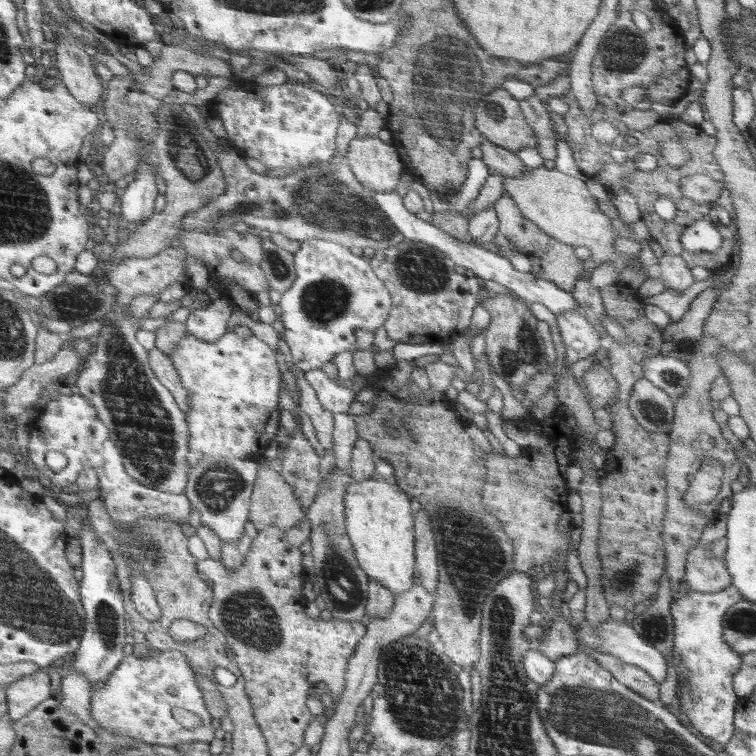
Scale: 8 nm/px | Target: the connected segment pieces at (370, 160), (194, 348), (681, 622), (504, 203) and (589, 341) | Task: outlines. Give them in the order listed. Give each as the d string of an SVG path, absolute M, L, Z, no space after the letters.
M354 137L345 154L357 175L358 182L370 191L390 192L400 180L402 162L397 147L384 144L377 137Z
M227 332L223 334L216 342L206 342L202 339L196 338L191 334L186 333L180 342L170 351L169 357L172 362L172 367L178 371L178 377L182 381L182 386L187 390L188 400L186 419L188 421L191 438L189 442L188 461L189 466L198 464L204 457L206 458L253 458L261 459L267 446L271 443L270 440L276 436L274 432L278 432L280 426L280 406L278 406L278 382L280 382L280 370L276 366L276 374L274 374L274 352L270 350L270 346L266 344L266 358L262 354L262 344L264 341L258 340L255 335L246 338L239 336L235 332Z
M734 585L715 593L685 588L669 606L675 627L672 662L678 674L673 708L695 733L723 746L734 736L734 710L739 696L733 689L733 678L744 663L741 654L726 644L722 619L730 606L742 599L741 591Z
M504 193L495 203L493 209L496 211L499 221L499 231L510 243L516 245L519 253L526 255L532 263L531 274L538 279L553 282L565 292L572 293L575 282L581 275L584 275L583 262L574 252L574 247L563 244L558 240L548 236L536 227L527 218L522 216L520 209L516 206L514 199Z
M566 311L557 316L560 336L565 344L565 361L572 365L590 354L601 355L606 342L579 311Z

